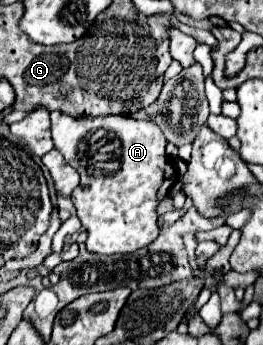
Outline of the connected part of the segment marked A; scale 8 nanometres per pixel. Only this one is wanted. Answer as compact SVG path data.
M59 110L51 112L51 132L55 148L81 176L81 184L73 190L71 196L77 208L77 216L83 228L89 232L89 238L85 242L87 250L93 254L127 254L151 244L159 234L155 204L159 200L161 186L165 184L167 176L171 176L171 182L175 178L175 170L171 168L165 154L167 140L163 132L159 132L151 120L135 120L129 116L73 118Z

